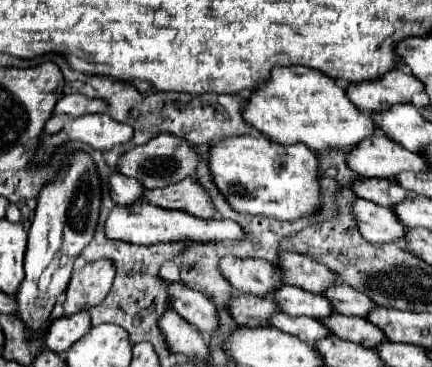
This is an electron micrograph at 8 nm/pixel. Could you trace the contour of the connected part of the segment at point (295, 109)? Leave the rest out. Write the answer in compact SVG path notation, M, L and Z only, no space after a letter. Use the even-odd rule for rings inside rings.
M301 65L275 69L271 81L255 89L251 95L245 107L245 121L267 135L271 141L281 145L303 143L313 151L349 151L361 141L373 137L377 131L371 115L357 109L347 97L347 91L339 87L335 79L317 69L303 69Z

